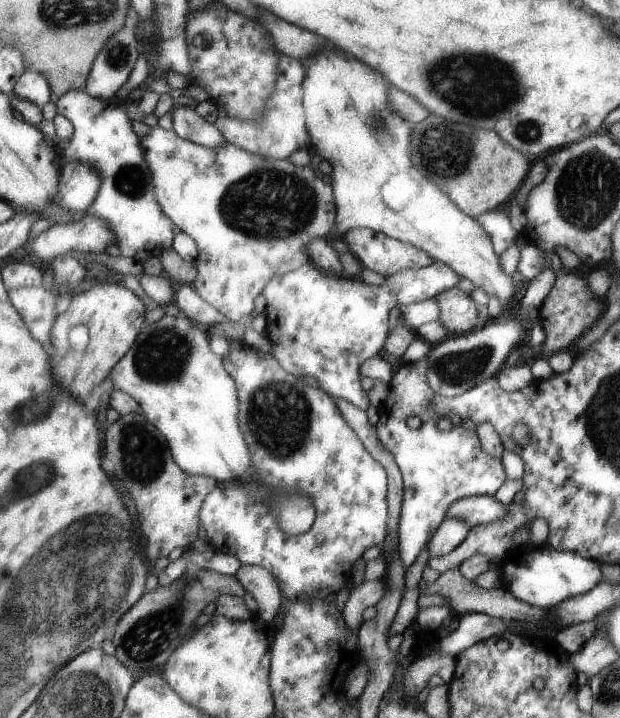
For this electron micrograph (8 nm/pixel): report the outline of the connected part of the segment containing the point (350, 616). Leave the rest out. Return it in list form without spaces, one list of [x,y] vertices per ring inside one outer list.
[[[384,580],[364,581],[359,586],[353,586],[351,593],[343,609],[343,617],[347,627],[353,632],[358,633],[363,623],[362,613],[369,606],[378,604],[385,596],[387,584]]]

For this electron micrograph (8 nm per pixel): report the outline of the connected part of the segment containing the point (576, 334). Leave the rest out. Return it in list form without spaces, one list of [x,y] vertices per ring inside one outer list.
[[[564,270],[556,274],[554,283],[555,285],[538,310],[539,324],[547,335],[543,342],[543,352],[548,356],[551,356],[554,350],[566,351],[566,348],[570,348],[574,342],[578,342],[579,338],[595,325],[600,314],[604,312],[602,302],[598,298],[594,298],[594,294],[590,292],[584,278],[578,278],[570,270]]]

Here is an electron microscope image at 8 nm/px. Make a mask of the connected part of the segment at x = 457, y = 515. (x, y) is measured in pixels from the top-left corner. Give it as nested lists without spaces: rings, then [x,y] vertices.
[[[470,495],[459,498],[448,508],[446,518],[458,519],[466,523],[469,527],[486,524],[501,519],[507,513],[507,505],[503,505],[496,500],[494,495]]]

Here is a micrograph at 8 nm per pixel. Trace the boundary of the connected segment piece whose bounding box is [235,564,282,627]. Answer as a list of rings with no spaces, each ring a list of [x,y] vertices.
[[[243,564],[235,575],[258,603],[255,614],[272,627],[282,602],[282,588],[275,575],[264,567],[247,564]]]

